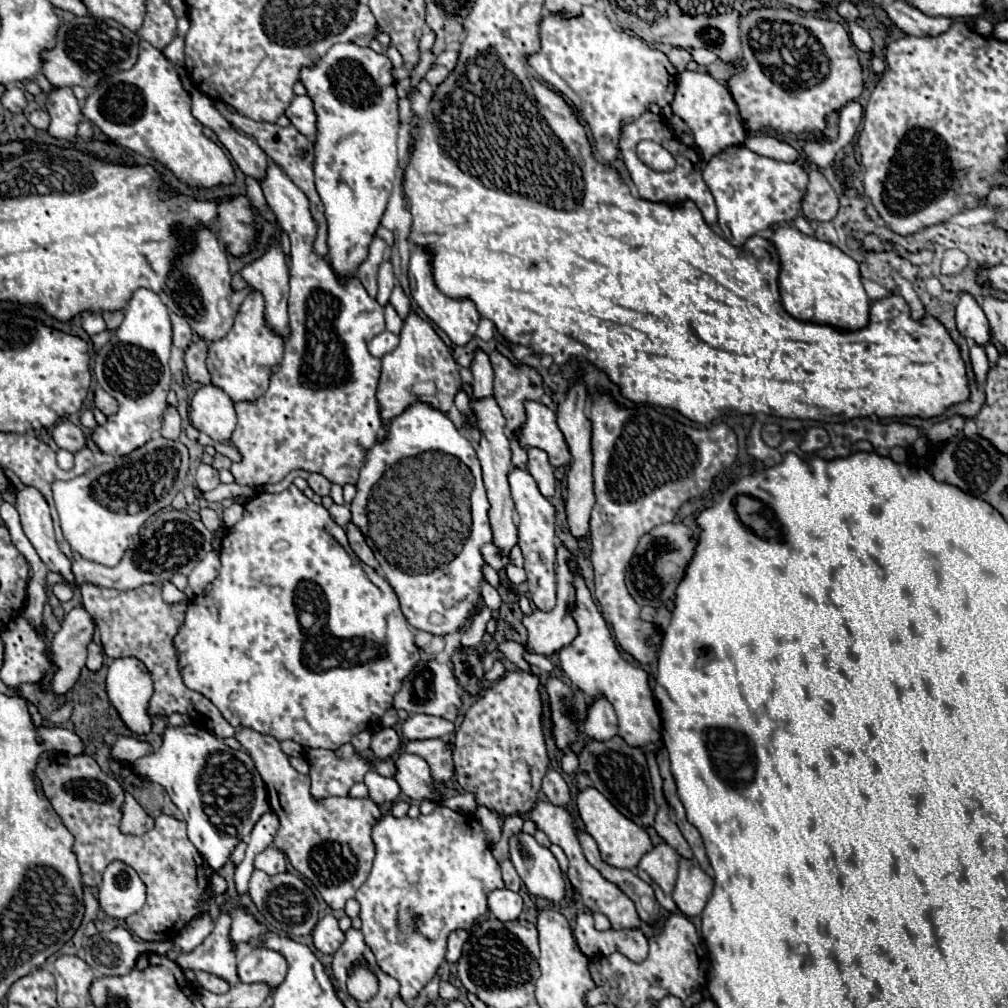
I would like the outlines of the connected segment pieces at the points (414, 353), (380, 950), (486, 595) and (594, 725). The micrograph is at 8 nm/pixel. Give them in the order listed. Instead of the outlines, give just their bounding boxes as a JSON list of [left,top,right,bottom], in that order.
[[376,314,462,430],[354,806,504,1004],[480,582,502,610],[584,700,618,742]]

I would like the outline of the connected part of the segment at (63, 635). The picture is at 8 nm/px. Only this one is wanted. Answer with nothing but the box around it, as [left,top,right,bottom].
[50,608,94,696]

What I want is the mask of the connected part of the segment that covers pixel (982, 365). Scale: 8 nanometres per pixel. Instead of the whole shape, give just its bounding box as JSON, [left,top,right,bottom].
[970,346,988,386]

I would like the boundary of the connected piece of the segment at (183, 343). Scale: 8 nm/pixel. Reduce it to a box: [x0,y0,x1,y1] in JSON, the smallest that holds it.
[170,314,192,350]

